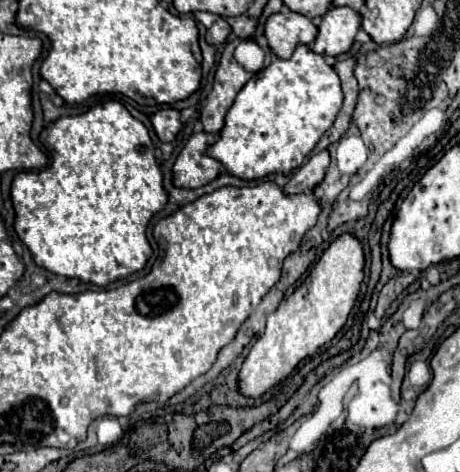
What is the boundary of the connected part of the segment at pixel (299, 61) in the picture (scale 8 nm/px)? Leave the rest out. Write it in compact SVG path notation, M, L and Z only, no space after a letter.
M300 44L292 58L276 58L238 92L226 114L220 140L208 150L208 156L220 160L228 174L242 180L258 180L274 172L286 174L304 162L332 126L342 98L336 70L320 54L310 50L310 46Z

